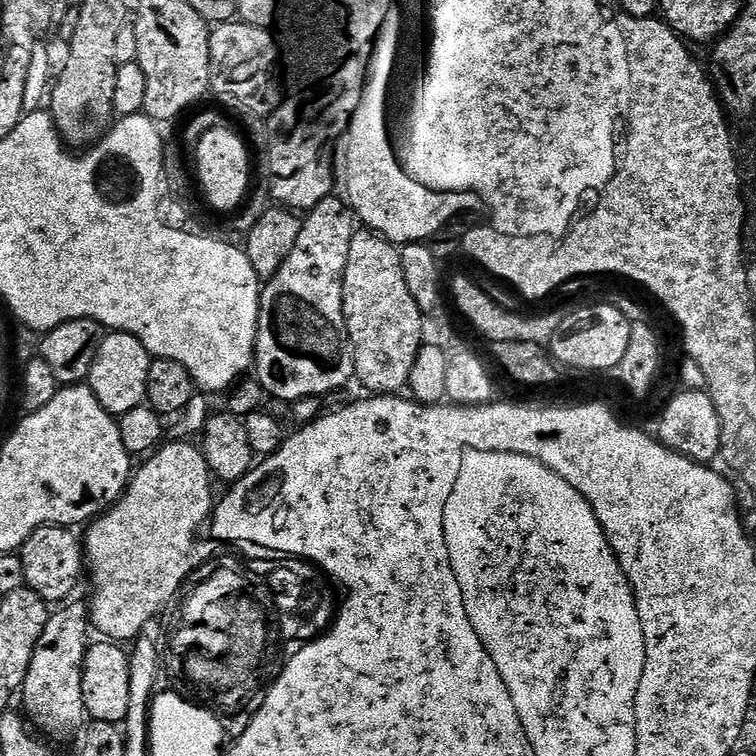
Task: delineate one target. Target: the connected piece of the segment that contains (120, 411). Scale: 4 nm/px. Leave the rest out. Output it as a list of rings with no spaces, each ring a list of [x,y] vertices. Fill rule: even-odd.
[[[109,331],[107,335],[96,352],[92,373],[86,380],[96,401],[111,416],[119,418],[145,403],[148,394],[148,376],[151,374],[154,357],[138,337],[131,336],[129,332]]]

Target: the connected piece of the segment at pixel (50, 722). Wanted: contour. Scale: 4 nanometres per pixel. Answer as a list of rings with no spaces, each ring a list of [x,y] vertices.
[[[68,608],[58,614],[53,613],[36,644],[27,678],[21,693],[24,712],[29,721],[46,734],[58,740],[66,740],[76,732],[80,723],[86,720],[82,678],[84,677],[84,657],[88,655],[90,620],[80,608]]]

